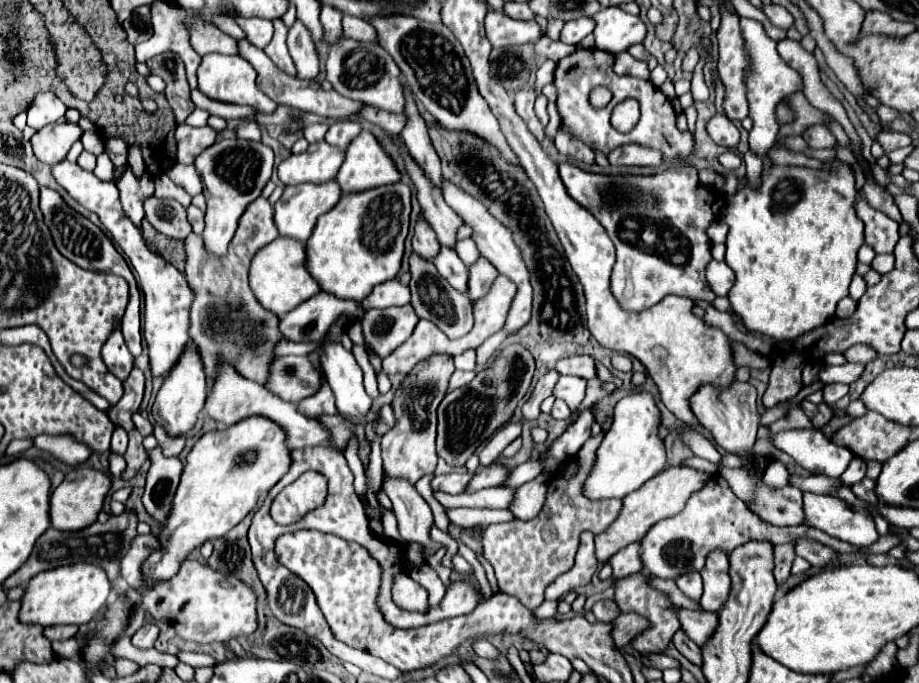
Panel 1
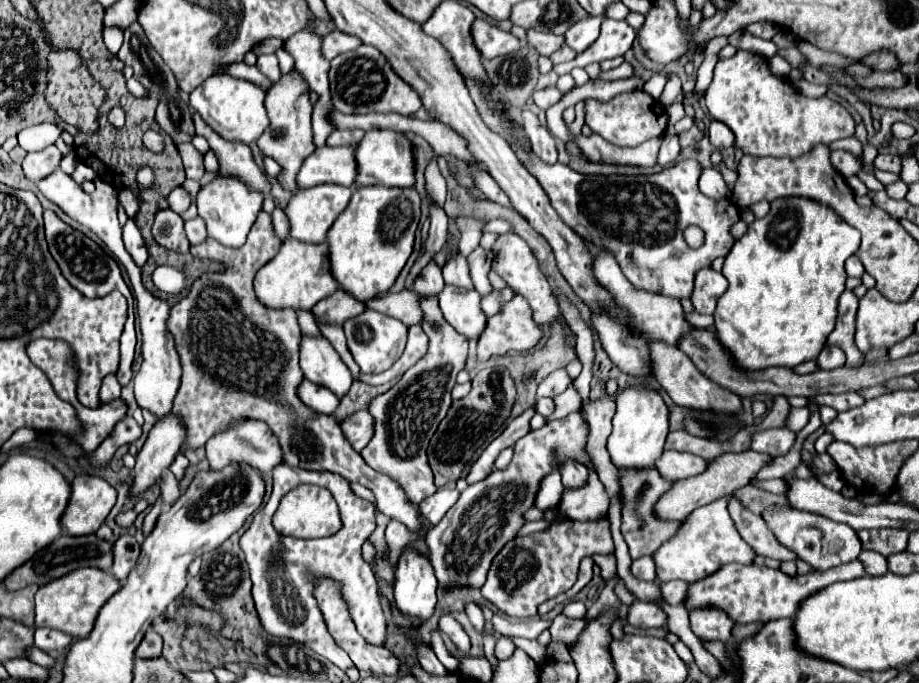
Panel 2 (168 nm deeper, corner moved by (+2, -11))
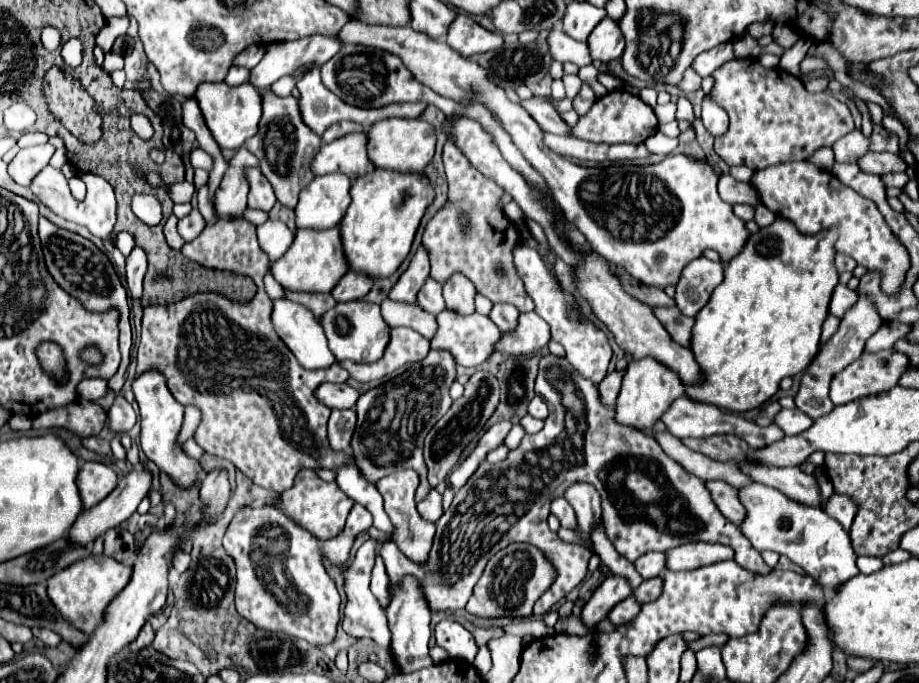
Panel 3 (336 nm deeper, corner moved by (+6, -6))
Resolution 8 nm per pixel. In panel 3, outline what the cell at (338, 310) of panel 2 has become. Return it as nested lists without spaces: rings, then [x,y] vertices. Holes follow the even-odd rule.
[[[348,271],[332,289],[332,297],[336,299],[336,303],[356,301],[356,299],[362,299],[370,291],[370,287],[372,287],[372,279],[368,279],[366,275],[356,275]]]

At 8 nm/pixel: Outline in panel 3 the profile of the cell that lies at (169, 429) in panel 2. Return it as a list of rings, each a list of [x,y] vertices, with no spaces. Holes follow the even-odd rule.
[[[142,463],[134,465],[132,471],[126,473],[126,475],[118,481],[116,489],[114,489],[100,505],[96,505],[96,507],[92,507],[92,509],[86,509],[86,511],[82,511],[82,513],[78,515],[78,519],[74,521],[74,525],[72,525],[72,529],[70,529],[70,539],[72,539],[72,543],[80,543],[80,545],[88,547],[88,545],[92,545],[92,541],[94,541],[96,537],[100,537],[100,535],[104,535],[108,529],[112,529],[112,527],[124,523],[124,521],[136,511],[136,507],[138,507],[140,501],[148,495],[150,489],[152,489],[152,471],[150,471],[146,465],[142,465]]]

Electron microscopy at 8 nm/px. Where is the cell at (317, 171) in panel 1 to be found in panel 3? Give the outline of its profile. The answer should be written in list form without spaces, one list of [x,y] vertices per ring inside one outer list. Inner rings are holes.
[[[352,133],[332,143],[324,143],[312,157],[310,171],[314,175],[342,173],[350,179],[370,173],[372,163],[366,155],[366,133]]]

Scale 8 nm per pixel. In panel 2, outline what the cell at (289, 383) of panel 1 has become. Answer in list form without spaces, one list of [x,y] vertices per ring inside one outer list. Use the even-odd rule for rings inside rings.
[[[304,380],[298,388],[300,400],[310,406],[318,414],[334,414],[340,400],[334,392],[328,392],[328,388],[320,388],[318,384],[312,384],[310,380]]]

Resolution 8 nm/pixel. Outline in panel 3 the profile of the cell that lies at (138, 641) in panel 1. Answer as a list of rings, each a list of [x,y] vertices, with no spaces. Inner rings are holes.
[[[146,623],[144,627],[142,627],[142,631],[140,631],[140,635],[128,645],[132,651],[140,651],[140,649],[144,649],[144,647],[148,647],[148,645],[152,645],[152,641],[154,641],[154,629],[152,629],[152,625],[150,623]]]

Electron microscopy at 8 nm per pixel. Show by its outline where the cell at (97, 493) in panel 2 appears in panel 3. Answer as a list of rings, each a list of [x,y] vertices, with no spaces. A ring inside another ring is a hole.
[[[94,461],[94,463],[84,463],[80,467],[76,483],[78,483],[82,507],[90,509],[114,491],[118,483],[118,475],[108,465]]]

